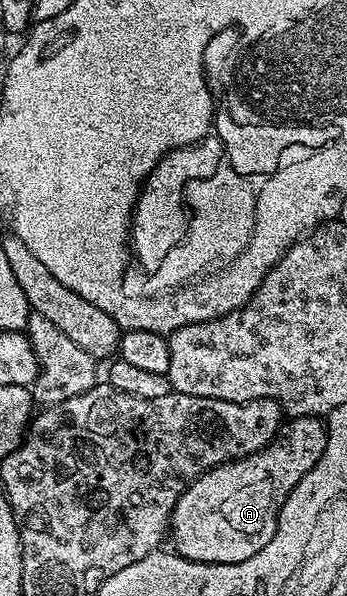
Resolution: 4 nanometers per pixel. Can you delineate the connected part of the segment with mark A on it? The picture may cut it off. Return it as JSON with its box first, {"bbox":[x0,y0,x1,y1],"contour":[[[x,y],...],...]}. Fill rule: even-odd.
{"bbox":[169,418,327,564],"contour":[[[291,418],[264,450],[222,462],[187,487],[171,510],[169,542],[183,558],[233,564],[257,556],[273,540],[279,507],[288,490],[321,460],[327,427],[318,418]]]}

